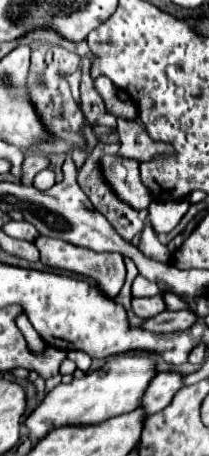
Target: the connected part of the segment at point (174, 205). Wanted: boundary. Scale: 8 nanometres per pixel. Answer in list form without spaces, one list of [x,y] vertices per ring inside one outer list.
[[[187,198],[178,201],[152,200],[148,207],[148,219],[156,234],[169,233],[182,219],[182,215],[189,209],[190,202]]]

